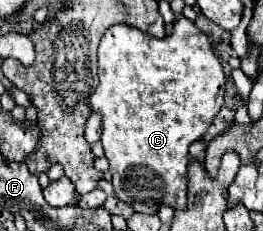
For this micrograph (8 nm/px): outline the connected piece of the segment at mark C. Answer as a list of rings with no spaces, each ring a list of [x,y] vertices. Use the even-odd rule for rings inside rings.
[[[183,16],[173,22],[171,34],[163,38],[151,38],[149,34],[123,24],[111,26],[101,38],[97,52],[99,86],[91,94],[89,106],[91,112],[103,116],[101,144],[109,160],[109,170],[113,172],[111,182],[115,196],[131,204],[135,212],[151,214],[157,212],[159,204],[181,210],[187,208],[189,146],[209,130],[223,106],[225,94],[225,74],[212,46],[209,36]]]

